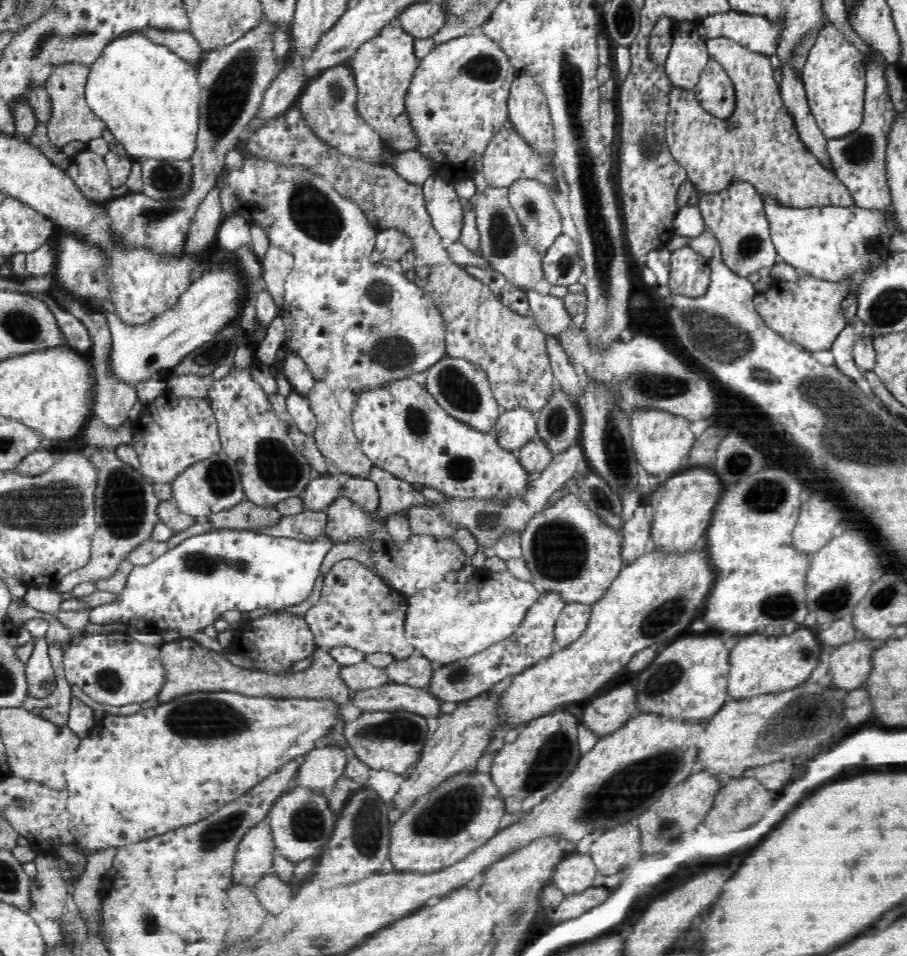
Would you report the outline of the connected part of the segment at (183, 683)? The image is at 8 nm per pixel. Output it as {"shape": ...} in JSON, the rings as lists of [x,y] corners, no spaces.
{"shape":[[[180,637],[173,642],[165,642],[161,654],[163,654],[162,662],[167,671],[167,684],[154,698],[155,703],[165,703],[184,694],[222,691],[239,693],[244,696],[252,695],[253,697],[328,698],[342,704],[350,704],[350,700],[352,700],[352,696],[350,696],[352,690],[343,681],[340,673],[343,666],[336,662],[331,652],[322,647],[318,647],[313,652],[314,664],[310,668],[286,675],[266,674],[254,670],[240,672],[241,667],[230,663],[224,654],[204,648],[191,638]]]}

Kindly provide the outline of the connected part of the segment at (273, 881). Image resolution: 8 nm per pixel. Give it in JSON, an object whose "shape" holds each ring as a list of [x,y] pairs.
{"shape":[[[267,873],[254,886],[254,894],[256,898],[260,898],[260,902],[264,902],[264,908],[272,914],[278,914],[288,906],[290,898],[292,898],[292,890],[288,883],[276,875]]]}

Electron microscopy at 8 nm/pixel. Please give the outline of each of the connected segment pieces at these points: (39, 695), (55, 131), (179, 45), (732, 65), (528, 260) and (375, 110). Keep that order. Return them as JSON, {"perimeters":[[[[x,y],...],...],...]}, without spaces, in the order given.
{"perimeters":[[[[33,638],[33,640],[34,652],[27,661],[27,682],[31,699],[42,700],[55,693],[56,677],[51,656],[48,655],[46,638]]],[[[60,65],[50,74],[48,82],[44,84],[51,100],[46,130],[50,143],[54,143],[58,148],[78,141],[89,143],[92,139],[101,137],[102,131],[107,128],[105,122],[85,101],[85,84],[89,72],[88,65]]],[[[150,29],[142,30],[152,42],[167,46],[180,58],[196,65],[204,58],[206,50],[202,49],[191,32],[173,32],[172,30]]],[[[728,37],[707,39],[709,58],[719,62],[735,86],[736,106],[735,112],[727,120],[712,116],[704,110],[693,96],[693,91],[680,87],[673,87],[669,97],[669,111],[665,120],[665,137],[670,153],[680,164],[687,178],[696,187],[699,196],[714,196],[719,194],[734,181],[751,183],[760,196],[772,195],[786,207],[819,209],[824,207],[836,207],[837,209],[854,209],[855,199],[850,190],[835,176],[833,171],[820,164],[812,152],[808,151],[799,137],[792,116],[785,108],[779,83],[773,74],[770,57],[762,53],[752,52],[748,47],[738,44]]],[[[487,187],[475,198],[476,227],[481,238],[478,253],[518,289],[535,289],[543,279],[542,256],[528,246],[524,229],[509,201],[507,188]]],[[[395,21],[376,38],[360,45],[350,66],[358,87],[357,110],[360,116],[380,134],[383,147],[395,154],[415,151],[421,146],[406,109],[406,96],[421,61],[414,56],[414,39]]]]}

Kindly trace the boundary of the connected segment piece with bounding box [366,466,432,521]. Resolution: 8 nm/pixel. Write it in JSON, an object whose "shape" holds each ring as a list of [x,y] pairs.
{"shape":[[[372,468],[367,472],[368,480],[376,483],[379,501],[374,515],[384,521],[387,515],[398,513],[413,506],[425,505],[429,502],[424,495],[416,490],[413,484],[394,477],[384,469]]]}

